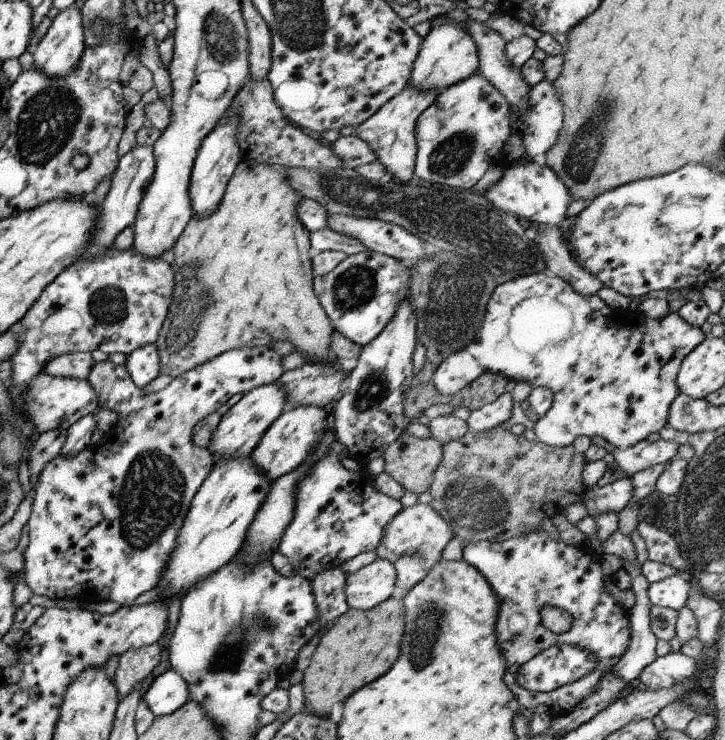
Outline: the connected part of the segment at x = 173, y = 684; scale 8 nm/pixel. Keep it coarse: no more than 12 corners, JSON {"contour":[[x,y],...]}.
{"contour":[[174,669],[155,678],[143,699],[155,717],[189,701]]}

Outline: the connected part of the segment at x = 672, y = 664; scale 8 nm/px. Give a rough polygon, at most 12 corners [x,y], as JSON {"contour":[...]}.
{"contour":[[680,651],[657,656],[637,683],[653,691],[696,674],[697,660]]}

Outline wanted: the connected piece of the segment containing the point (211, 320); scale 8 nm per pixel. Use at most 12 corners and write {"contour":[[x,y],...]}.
{"contour":[[241,159],[173,248],[176,378],[291,342],[332,364],[301,196]]}

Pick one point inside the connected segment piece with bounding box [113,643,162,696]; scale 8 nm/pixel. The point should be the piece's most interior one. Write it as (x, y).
(133, 666)

